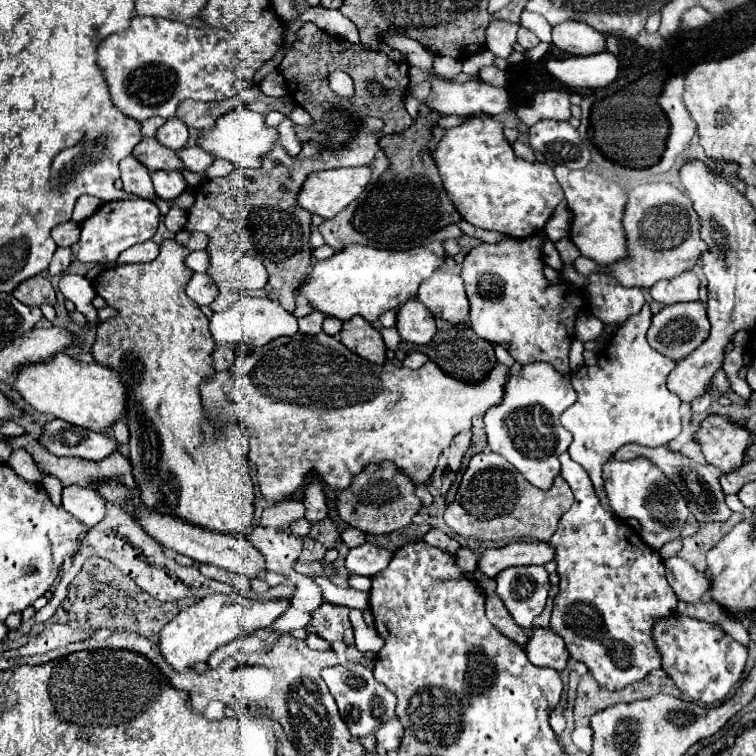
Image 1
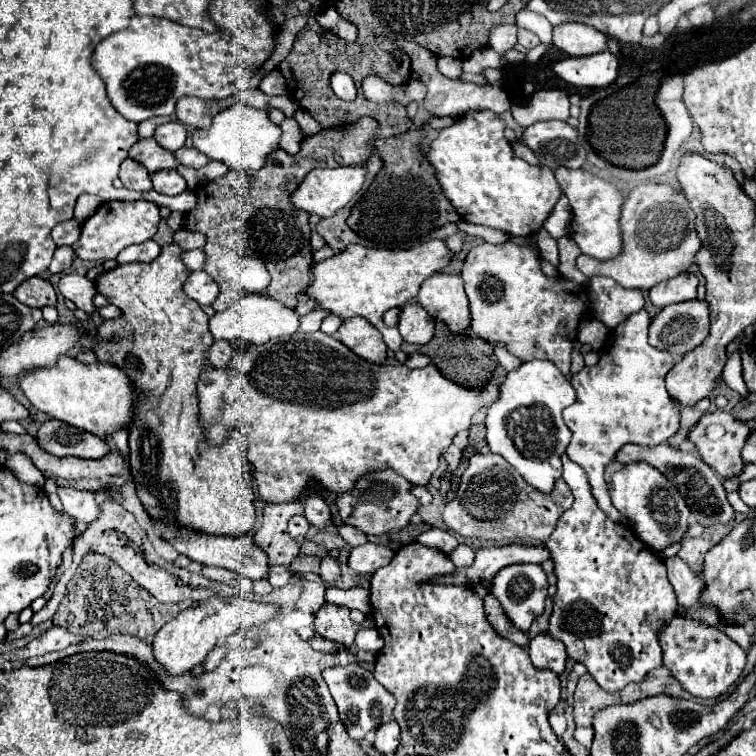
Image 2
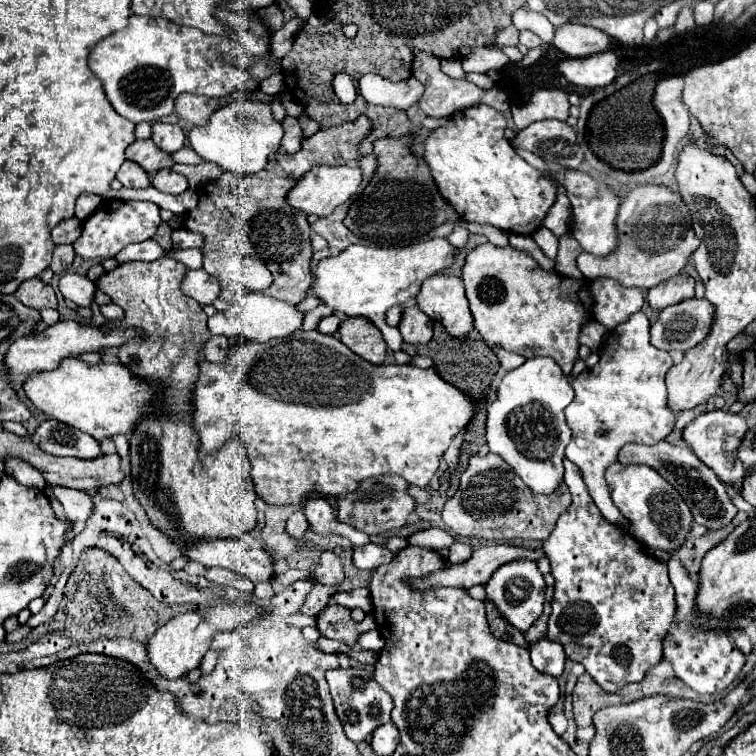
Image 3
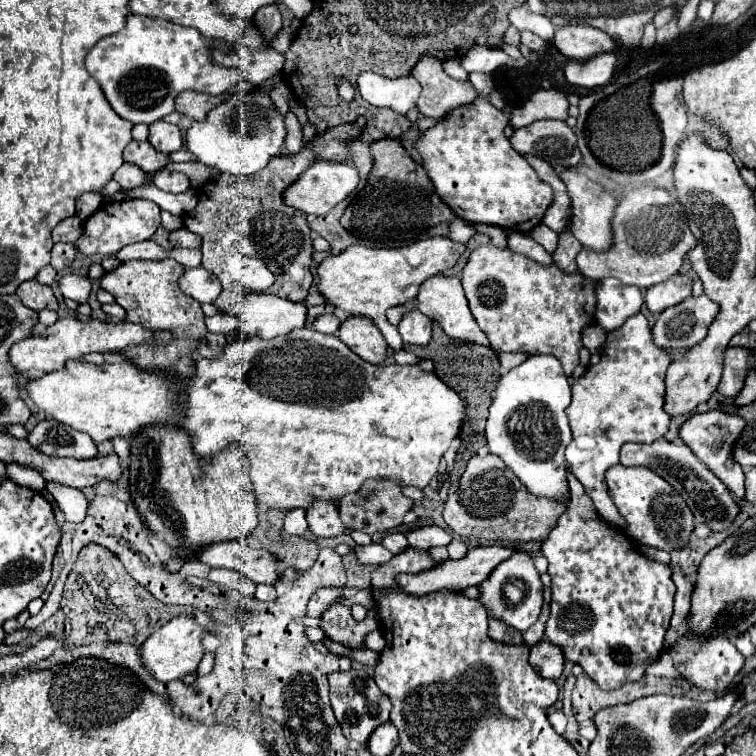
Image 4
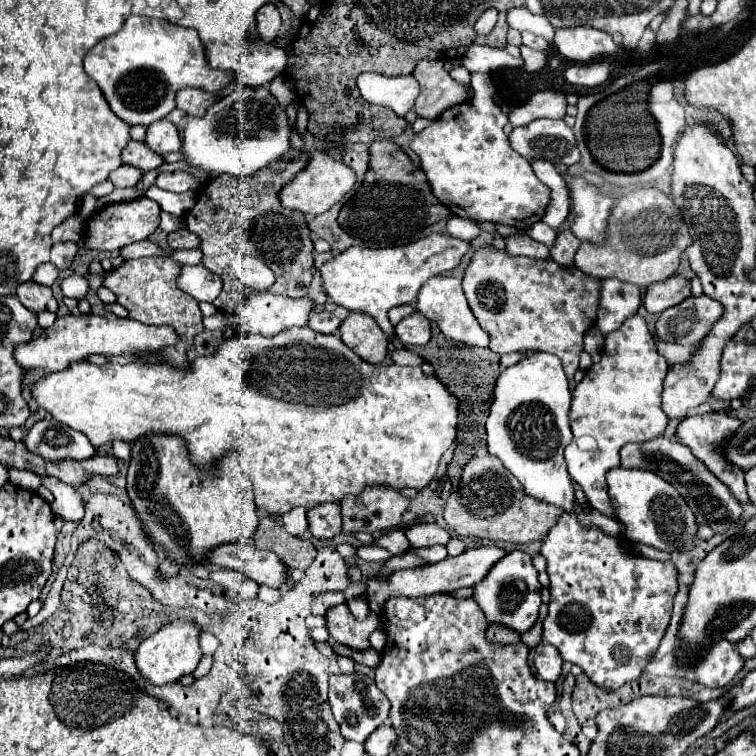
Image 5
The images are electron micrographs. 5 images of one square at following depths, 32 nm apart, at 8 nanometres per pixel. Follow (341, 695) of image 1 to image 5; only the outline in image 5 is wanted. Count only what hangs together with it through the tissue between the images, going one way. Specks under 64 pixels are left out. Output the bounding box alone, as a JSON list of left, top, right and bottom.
[330,672,390,742]

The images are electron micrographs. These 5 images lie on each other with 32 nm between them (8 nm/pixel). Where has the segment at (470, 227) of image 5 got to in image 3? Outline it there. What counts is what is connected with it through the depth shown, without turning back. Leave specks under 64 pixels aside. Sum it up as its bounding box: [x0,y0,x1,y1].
[448,222,468,250]

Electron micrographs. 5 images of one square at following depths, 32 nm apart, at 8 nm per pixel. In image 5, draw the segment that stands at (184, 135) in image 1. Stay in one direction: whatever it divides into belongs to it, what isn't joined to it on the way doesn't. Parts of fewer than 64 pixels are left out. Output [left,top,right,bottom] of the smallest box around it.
[144,120,182,154]

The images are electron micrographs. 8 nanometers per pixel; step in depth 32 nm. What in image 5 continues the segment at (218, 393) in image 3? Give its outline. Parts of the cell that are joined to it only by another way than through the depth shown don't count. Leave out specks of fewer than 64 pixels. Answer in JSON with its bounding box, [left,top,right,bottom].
[30,326,460,514]

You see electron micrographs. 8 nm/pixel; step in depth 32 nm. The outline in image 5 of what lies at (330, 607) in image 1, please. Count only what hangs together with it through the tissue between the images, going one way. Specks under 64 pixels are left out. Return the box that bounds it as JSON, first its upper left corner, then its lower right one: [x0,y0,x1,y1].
[326,604,378,650]

